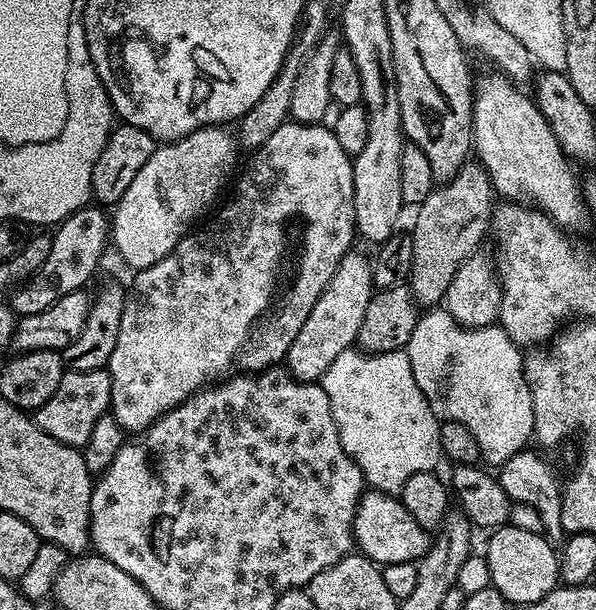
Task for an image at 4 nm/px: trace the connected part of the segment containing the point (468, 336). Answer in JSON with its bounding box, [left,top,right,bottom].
[405,307,534,467]

